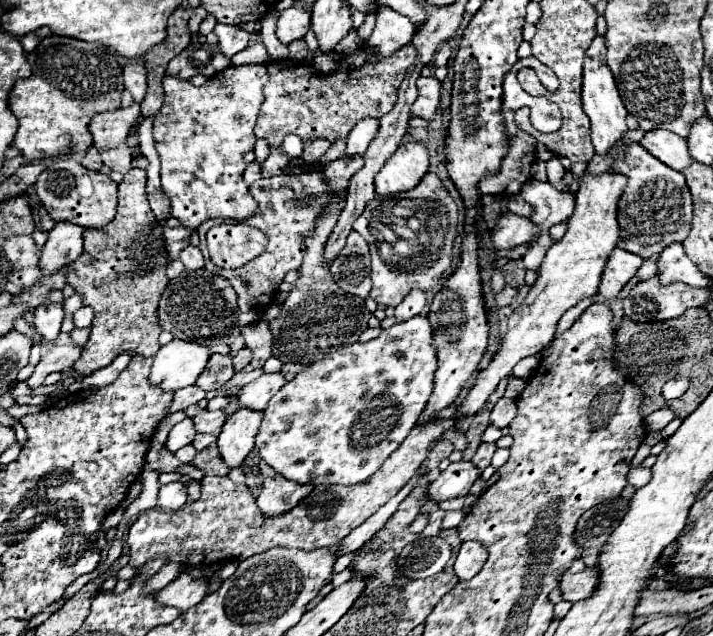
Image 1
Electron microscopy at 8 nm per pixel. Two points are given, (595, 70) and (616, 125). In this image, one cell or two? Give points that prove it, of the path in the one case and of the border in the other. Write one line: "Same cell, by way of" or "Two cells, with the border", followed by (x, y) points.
Same cell, by way of (600, 98)

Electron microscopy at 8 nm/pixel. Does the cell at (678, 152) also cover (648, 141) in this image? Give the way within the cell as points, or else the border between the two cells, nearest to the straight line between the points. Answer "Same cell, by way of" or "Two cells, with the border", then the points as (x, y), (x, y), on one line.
Same cell, by way of (650, 139)

